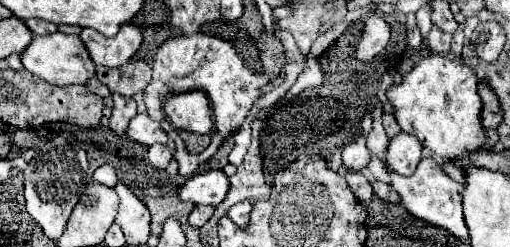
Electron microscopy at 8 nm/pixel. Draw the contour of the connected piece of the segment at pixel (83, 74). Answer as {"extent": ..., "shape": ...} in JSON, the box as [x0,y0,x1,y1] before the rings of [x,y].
{"extent":[21,33,95,85],"shape":[[[53,33],[45,37],[35,37],[31,45],[21,53],[21,61],[27,71],[33,75],[45,79],[51,85],[85,85],[87,79],[95,75],[95,63],[89,57],[89,51],[85,49],[79,35],[65,35],[65,33]]]}

